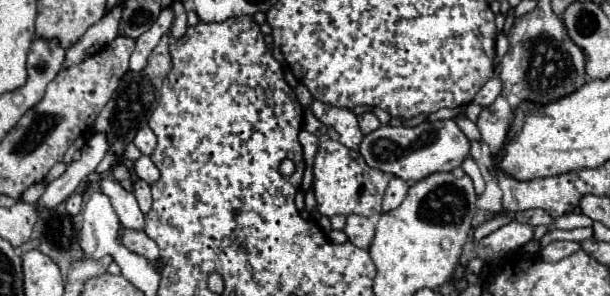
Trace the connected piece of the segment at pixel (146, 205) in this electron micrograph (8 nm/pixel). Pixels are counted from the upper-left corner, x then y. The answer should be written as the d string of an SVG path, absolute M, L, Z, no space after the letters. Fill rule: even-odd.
M137 179L133 187L135 187L135 189L133 189L133 195L137 197L141 211L143 211L143 213L149 213L151 201L153 201L153 199L151 199L151 187L149 187L145 181L141 181L141 179Z

